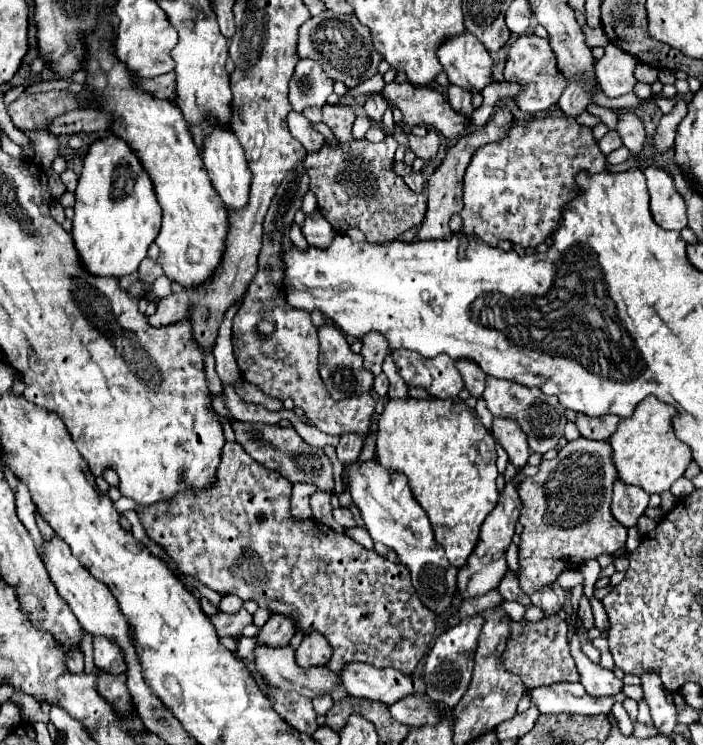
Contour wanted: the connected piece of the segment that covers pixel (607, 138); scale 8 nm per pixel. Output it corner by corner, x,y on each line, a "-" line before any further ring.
611,130
611,132
607,132
607,134
605,134
605,136
603,136
603,138
601,138
597,144
599,144
599,150
601,150
601,152
607,156
607,154
611,154
613,150
617,150
617,148
619,148
623,142
621,142
619,134
617,134
615,130

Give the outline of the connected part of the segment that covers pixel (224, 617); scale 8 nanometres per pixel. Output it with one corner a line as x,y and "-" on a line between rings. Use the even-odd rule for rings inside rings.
241,608
237,614
217,612
217,614
211,616
209,620
211,620
211,624
215,626
219,638
225,638
225,636
237,638
237,636
241,636
241,630
243,630
247,624
251,624
253,616
251,616
245,608

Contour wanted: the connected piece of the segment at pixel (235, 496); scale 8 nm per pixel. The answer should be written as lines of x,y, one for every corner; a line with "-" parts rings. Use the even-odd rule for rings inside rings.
227,442
225,450
223,450
223,458
221,458
221,466
217,470
217,478
219,482
215,482
209,490
203,490
201,494
179,494
177,498
171,498
169,502
157,502
157,506
139,506
139,520
145,526
147,534
165,548
165,552
173,558
173,562
177,564
181,574
193,576
197,580
201,580
205,586
209,586
211,590
219,592
219,594
235,594
241,600
255,600
259,604
259,608
267,608
273,614
285,614
289,618
293,618
295,626
299,632
303,634
311,634
311,632
319,632
327,638
327,642
333,648
333,656
327,662
327,668
335,674
339,674
347,664
351,662
365,662
371,664
375,668
395,668
401,674
413,674
415,666
419,664
419,660
429,652
433,634
435,634
435,614
419,600
419,594
415,592
413,584
411,584
411,574
403,564
395,564
383,556
379,556
373,550
365,550
361,544
357,544
355,540
351,540
345,534
337,534
335,530
331,530
329,526
321,524
321,522
313,522
313,520
305,520
305,522
295,522
289,514
289,498
291,498
291,482
287,478
283,478
281,474
267,470
265,466
261,466
259,462
255,462
241,444
237,442

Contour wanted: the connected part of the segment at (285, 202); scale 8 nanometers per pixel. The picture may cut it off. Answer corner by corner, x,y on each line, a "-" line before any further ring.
303,164
291,170
271,202
265,216
263,248
259,254
259,270
233,318
233,352
243,374
243,380
257,386
271,398
291,398
297,408
301,408
311,424
321,432
331,436
341,436
345,432
361,430
367,434
369,418
375,410
375,400
371,394
363,394
347,400
333,400
325,390
319,376
319,336
311,322
311,316
303,310
293,310
283,300
283,260
281,260
281,238
289,232
293,214
301,208
301,200
309,190
309,176

